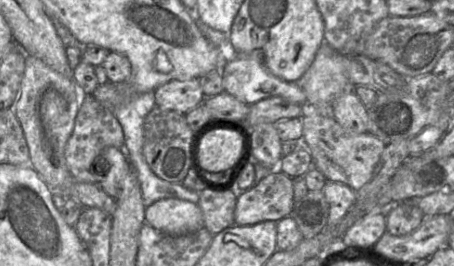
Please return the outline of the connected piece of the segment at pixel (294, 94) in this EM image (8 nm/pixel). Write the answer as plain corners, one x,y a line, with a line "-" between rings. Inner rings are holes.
257,49
248,54
236,55
229,58
223,62
221,73
224,92
247,105
252,105
273,96
279,96
297,104
307,103
306,95
298,82
282,80
268,70
261,50

